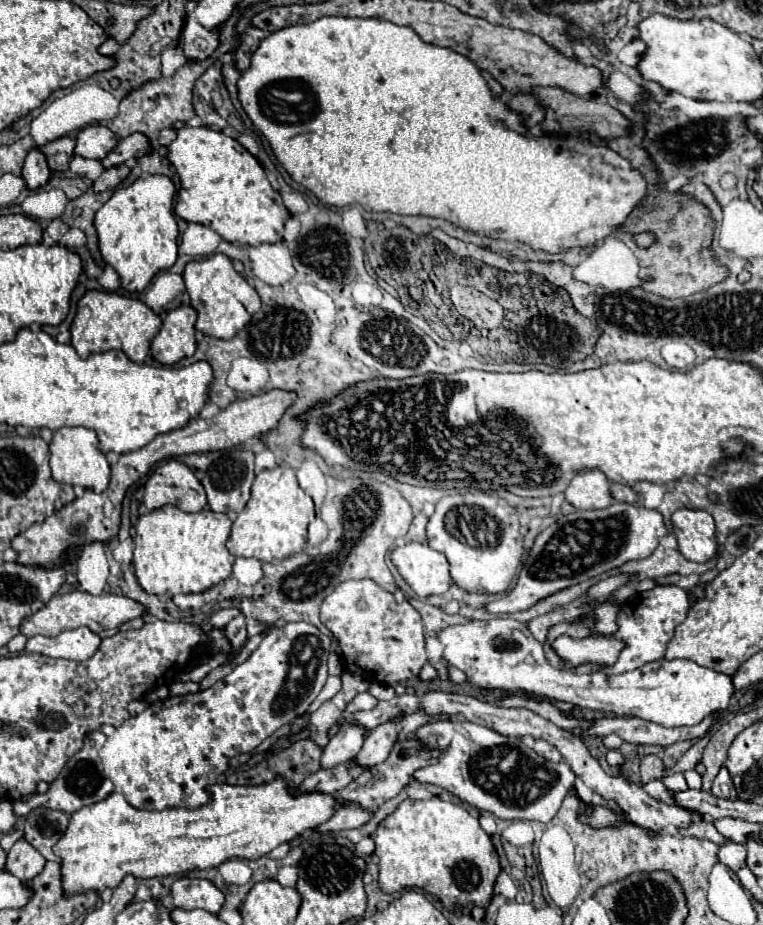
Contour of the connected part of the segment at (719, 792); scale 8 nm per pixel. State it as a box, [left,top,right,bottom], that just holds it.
[712,766,738,800]

